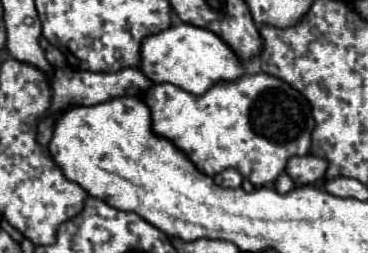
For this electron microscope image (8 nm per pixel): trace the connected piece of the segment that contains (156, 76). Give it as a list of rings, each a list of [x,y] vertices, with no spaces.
[[[176,24],[158,34],[150,34],[140,46],[140,72],[154,84],[174,84],[190,94],[204,94],[222,80],[234,80],[244,74],[238,56],[210,30],[192,24]]]

